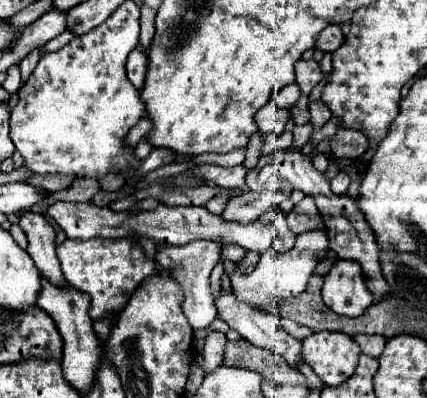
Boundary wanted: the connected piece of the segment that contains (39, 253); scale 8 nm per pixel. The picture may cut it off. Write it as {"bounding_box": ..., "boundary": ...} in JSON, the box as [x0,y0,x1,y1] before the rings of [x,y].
{"bounding_box":[18,212,68,286],"boundary":[[[24,212],[20,216],[18,224],[28,236],[26,252],[34,260],[36,268],[40,270],[40,276],[44,280],[48,280],[50,284],[54,284],[54,286],[66,286],[68,282],[62,276],[60,262],[58,262],[56,252],[54,252],[54,248],[56,248],[56,244],[54,244],[56,232],[50,226],[50,222],[42,214]]]}

